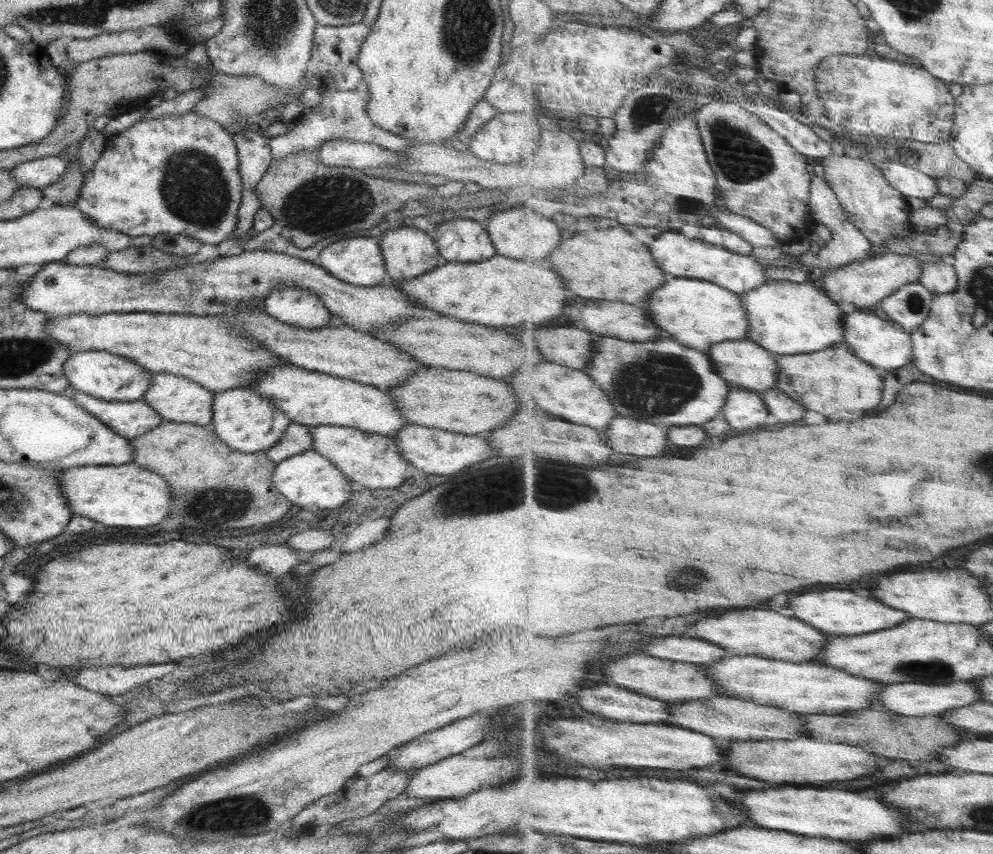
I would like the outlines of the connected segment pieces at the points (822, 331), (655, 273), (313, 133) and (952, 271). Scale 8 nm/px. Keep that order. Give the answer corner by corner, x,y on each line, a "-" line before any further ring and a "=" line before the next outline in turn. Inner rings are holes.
773,280
766,283
764,287
745,293
744,301
752,324
747,338
757,341
758,344
764,345
780,356
823,351
844,343
848,328
848,314
852,308
834,300
822,287
810,283
=
622,226
610,227
609,229
600,228
593,231
578,232
576,234
574,234
572,240
564,240
562,248
558,252
554,252
552,258
545,260
545,262
548,262
548,264
552,262
552,266
556,270
564,270
562,276
566,276
566,280
570,280
570,290
578,292
580,296
586,296
586,298
602,298
602,300
622,300
622,302
632,302
632,304
638,302
638,304
643,305
644,302
640,302
640,300
650,298
654,294
654,291
665,286
668,280
671,279
670,274
666,273
666,270
662,270
660,264
656,264
657,257
653,255
649,242
634,238
632,236
633,233
=
363,82
354,90
322,90
322,100
314,106
309,107
297,122
288,124
288,131
282,136
270,137
267,139
271,148
271,155
276,160
285,159
291,154
319,149
324,143
332,139
353,140
359,143
374,143
382,148
394,152
406,152
409,146
416,145
416,142
398,136
386,129
378,128
372,124
372,120
366,116
366,107
370,100
370,93
367,84
=
944,256
940,257
940,261
929,261
925,264
924,274
919,280
932,290
936,296
954,292
959,285
959,277
952,260

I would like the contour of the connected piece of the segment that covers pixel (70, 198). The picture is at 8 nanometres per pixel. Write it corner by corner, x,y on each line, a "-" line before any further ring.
78,156
69,162
69,167
56,182
43,187
43,198
52,200
53,205
69,205
78,198
83,183

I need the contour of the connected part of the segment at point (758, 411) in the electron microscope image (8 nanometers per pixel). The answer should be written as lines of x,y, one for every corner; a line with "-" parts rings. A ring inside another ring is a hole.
733,388
729,402
720,415
732,424
732,428
752,430
766,424
770,414
768,401
760,392

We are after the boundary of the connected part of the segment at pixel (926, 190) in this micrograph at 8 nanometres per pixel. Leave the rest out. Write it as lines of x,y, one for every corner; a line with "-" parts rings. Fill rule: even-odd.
894,157
877,165
884,171
888,180
908,197
928,199
941,193
935,177
909,164
898,162

